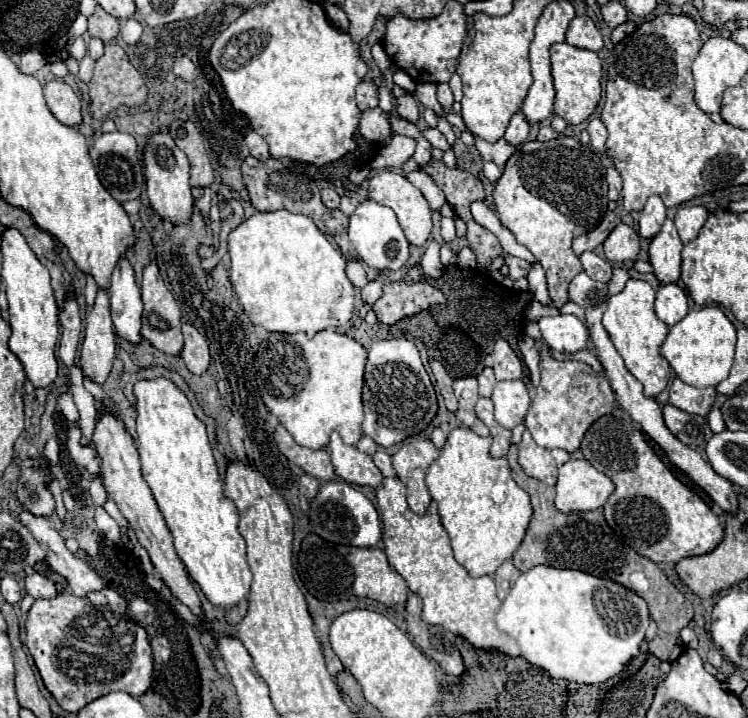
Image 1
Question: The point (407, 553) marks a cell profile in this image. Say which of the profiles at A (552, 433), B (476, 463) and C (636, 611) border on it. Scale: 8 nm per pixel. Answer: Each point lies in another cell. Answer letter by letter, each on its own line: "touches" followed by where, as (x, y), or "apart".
A: apart
B: touches (451, 545)
C: touches (506, 632)

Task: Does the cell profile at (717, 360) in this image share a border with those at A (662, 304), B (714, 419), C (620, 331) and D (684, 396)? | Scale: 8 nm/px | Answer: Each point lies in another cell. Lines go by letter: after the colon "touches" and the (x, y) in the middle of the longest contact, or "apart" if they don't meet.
A: touches (681, 319)
B: apart
C: touches (663, 357)
D: touches (692, 384)

